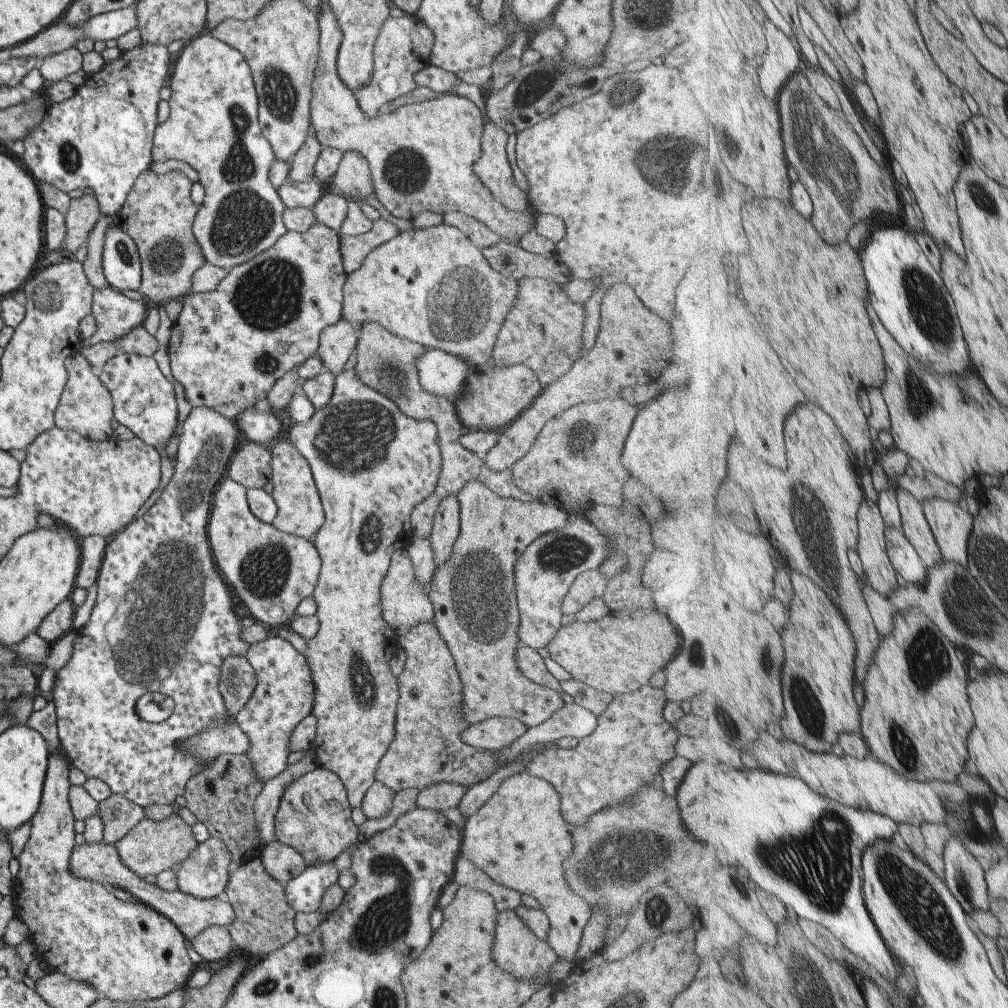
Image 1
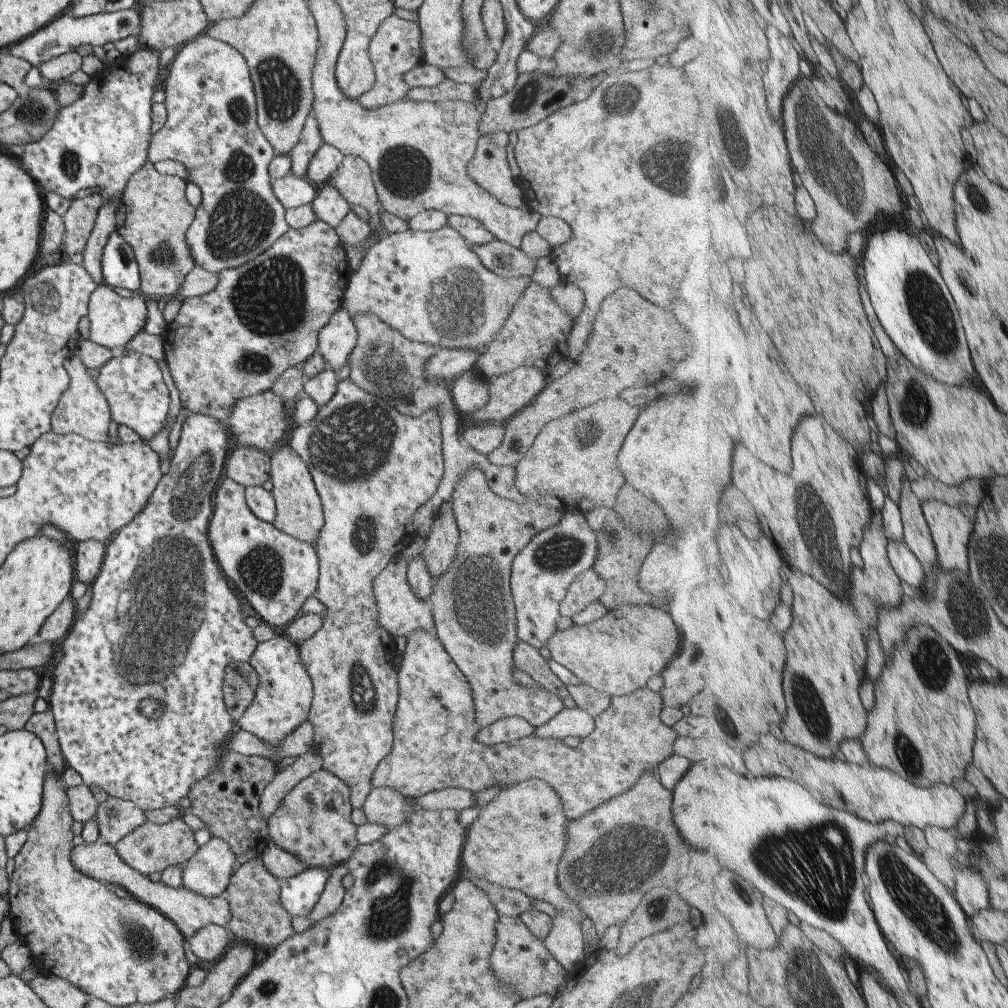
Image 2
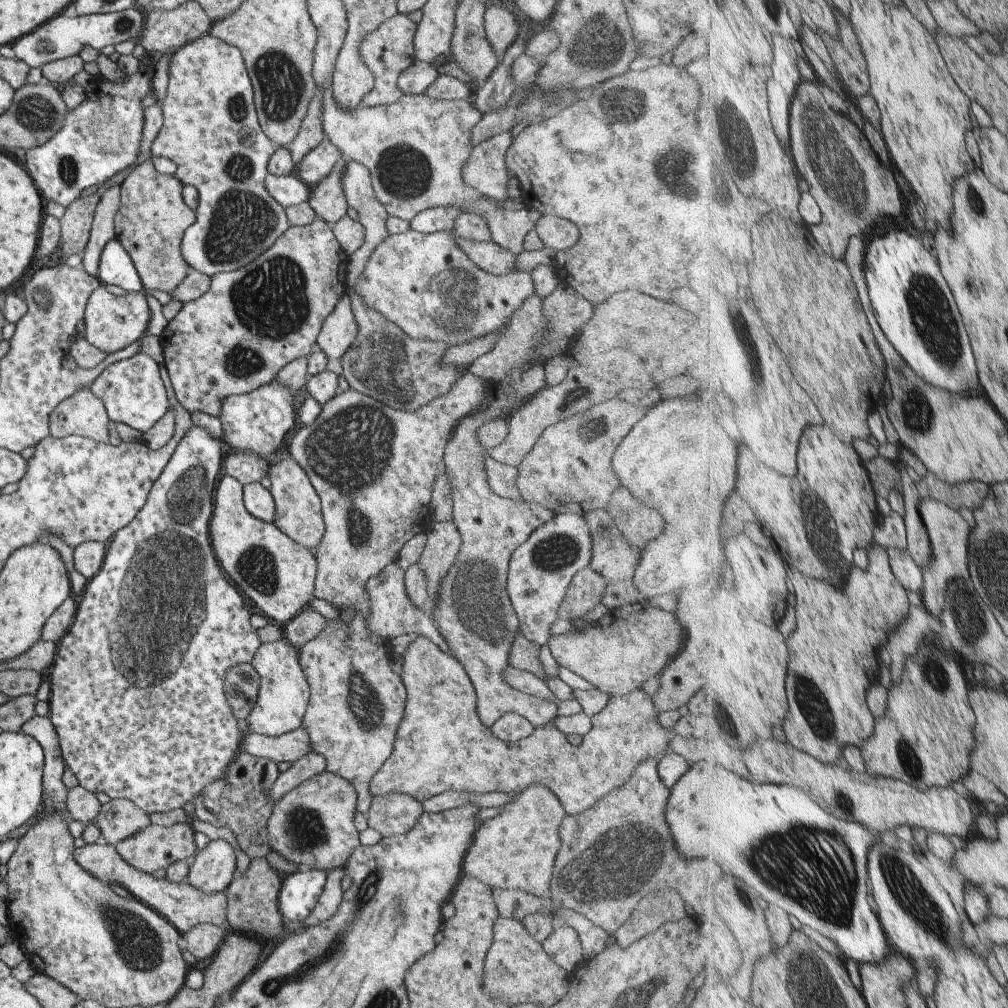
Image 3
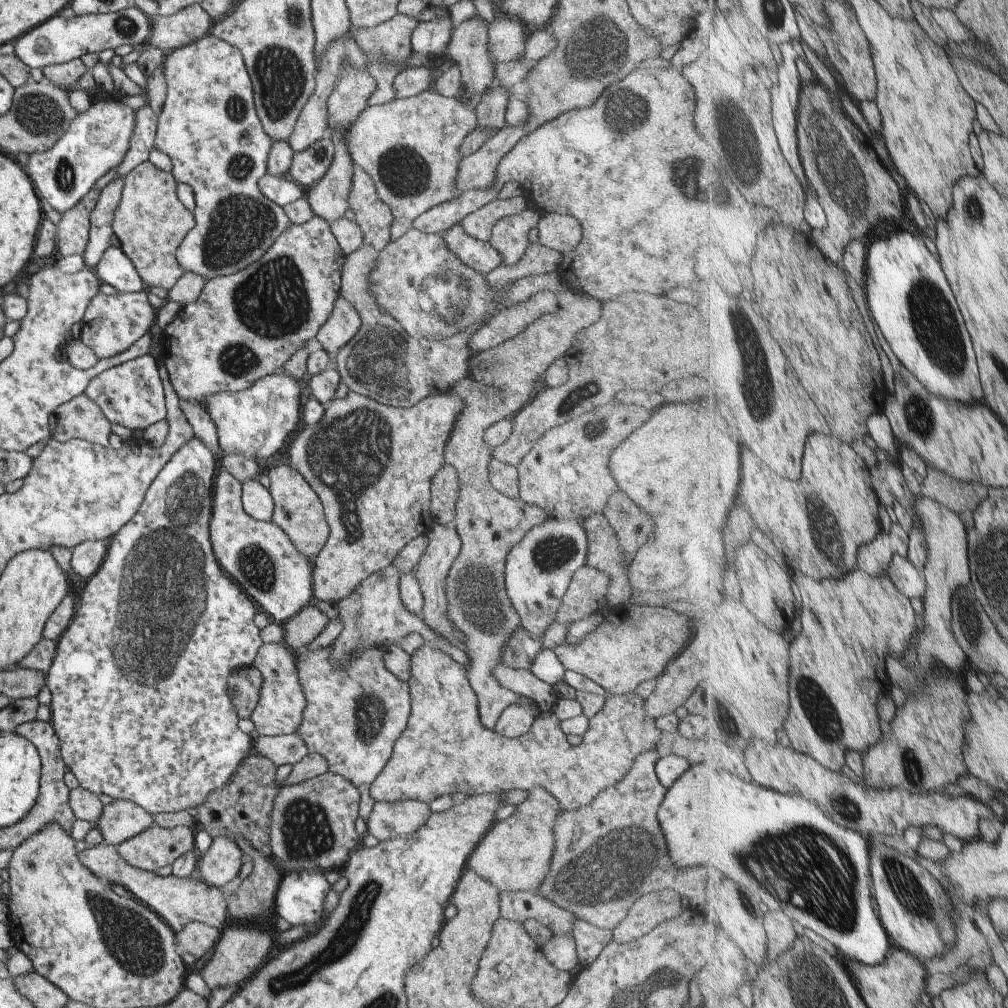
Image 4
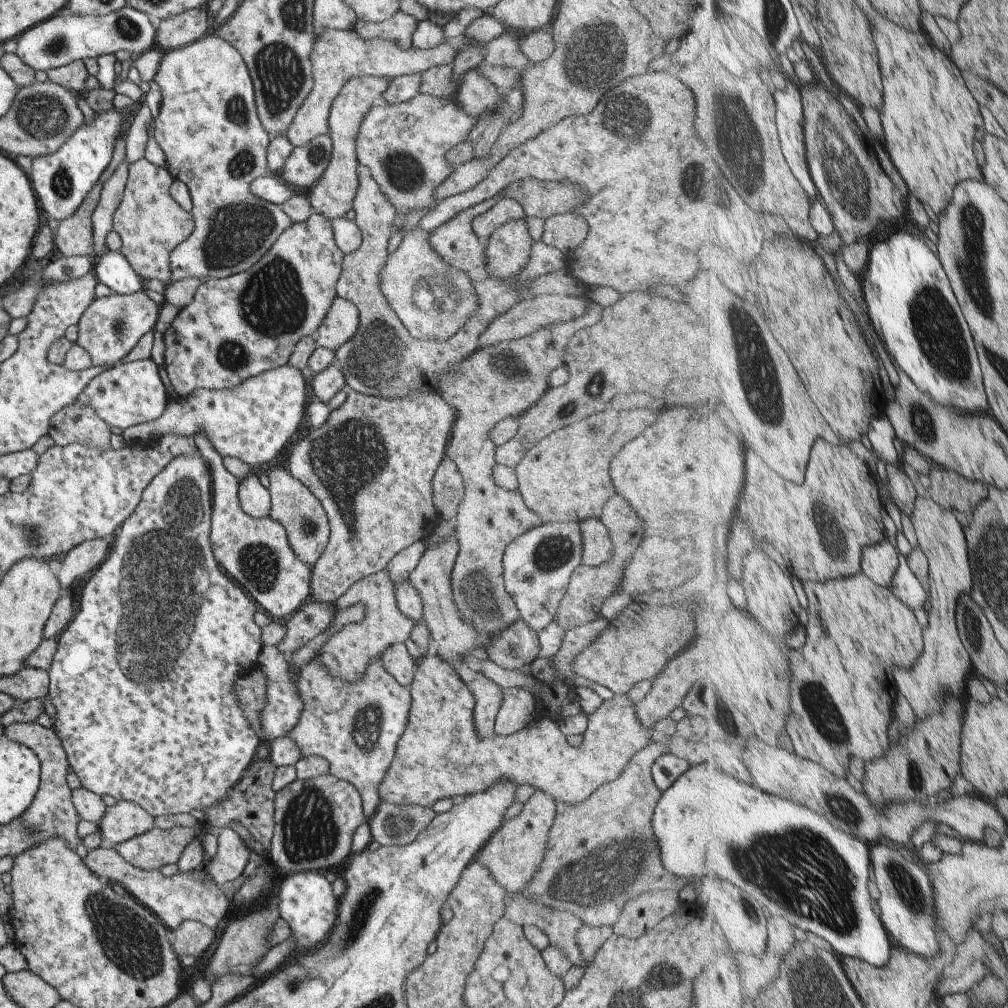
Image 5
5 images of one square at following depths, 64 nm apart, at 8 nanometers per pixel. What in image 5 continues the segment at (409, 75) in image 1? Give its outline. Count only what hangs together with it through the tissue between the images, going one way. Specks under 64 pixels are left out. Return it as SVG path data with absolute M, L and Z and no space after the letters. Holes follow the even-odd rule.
M398 10L396 14L393 14L388 20L382 22L366 22L366 20L357 20L354 24L356 34L364 40L370 40L370 38L384 38L384 40L390 40L390 42L398 42L398 46L402 50L412 48L412 36L418 28L419 21Z

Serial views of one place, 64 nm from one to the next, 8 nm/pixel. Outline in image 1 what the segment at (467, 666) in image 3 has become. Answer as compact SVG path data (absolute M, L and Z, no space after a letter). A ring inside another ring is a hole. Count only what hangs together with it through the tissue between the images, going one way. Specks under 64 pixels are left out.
M476 478L468 480L456 493L456 498L460 504L460 534L454 540L450 560L435 571L429 597L438 634L454 657L462 680L462 716L466 722L474 724L480 724L488 718L506 717L516 718L528 727L536 727L556 714L565 703L559 692L528 680L515 663L515 650L522 643L517 635L520 615L514 588L514 564L518 556L538 536L564 527L574 517L569 511L562 510L562 507L557 508L540 500L522 502L511 497L501 497Z

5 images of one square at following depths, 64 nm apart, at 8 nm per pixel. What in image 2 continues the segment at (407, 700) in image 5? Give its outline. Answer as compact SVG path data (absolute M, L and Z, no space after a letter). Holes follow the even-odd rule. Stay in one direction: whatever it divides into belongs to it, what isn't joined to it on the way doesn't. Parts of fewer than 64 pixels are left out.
M472 370L466 372L456 381L450 390L455 408L462 419L465 419L466 414L473 413L483 407L488 401L489 393L485 385L475 378ZM349 377L345 380L338 380L337 386L336 386L336 393L334 394L334 397L324 406L320 407L318 410L318 413L316 416L314 416L314 419L302 426L299 425L298 428L294 428L294 430L291 431L290 436L290 447L302 458L302 460L305 461L305 464L308 466L310 475L312 476L315 488L317 489L319 498L321 499L321 504L323 507L324 512L324 521L326 524L324 524L324 527L322 528L322 531L320 532L319 538L316 540L316 547L315 552L317 553L318 559L319 559L319 580L317 583L317 588L315 591L315 598L323 605L323 608L325 609L325 612L320 615L323 621L322 627L310 638L307 639L302 645L298 646L299 648L299 657L302 660L302 663L307 667L308 675L310 676L312 685L313 685L313 700L311 705L311 710L308 716L308 721L314 726L315 729L315 736L313 739L313 745L314 749L321 755L322 761L323 761L323 768L330 772L331 774L334 774L335 776L338 776L347 786L350 790L349 793L349 800L351 802L351 806L355 809L361 809L361 807L364 805L364 802L366 801L366 798L368 797L368 794L371 792L371 789L373 788L372 785L372 778L374 775L374 772L376 771L376 768L378 767L378 764L382 760L386 759L386 756L390 754L392 751L393 746L393 721L395 718L395 713L397 712L397 703L399 700L399 685L398 685L398 678L397 678L397 672L394 668L394 663L392 662L394 660L395 654L397 651L397 643L395 642L395 638L392 637L379 623L378 623L378 610L377 610L377 604L376 598L373 592L373 583L374 580L388 567L388 564L393 560L394 556L396 554L402 554L402 552L415 540L415 527L413 526L413 517L414 514L418 511L418 508L421 508L432 496L436 493L438 484L440 484L440 480L443 478L443 453L441 450L442 445L442 438L441 438L441 426L439 424L439 415L437 414L437 411L433 409L432 411L427 411L426 413L423 413L420 417L408 417L407 415L402 415L399 411L396 411L390 404L387 404L382 399L378 398L378 396L374 396L374 394L368 394L367 391L365 391L362 388L359 388Z

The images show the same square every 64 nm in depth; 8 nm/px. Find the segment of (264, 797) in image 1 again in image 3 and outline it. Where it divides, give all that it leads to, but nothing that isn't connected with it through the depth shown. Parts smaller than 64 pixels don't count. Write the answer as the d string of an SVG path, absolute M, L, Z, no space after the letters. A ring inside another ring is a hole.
M311 751L294 762L289 770L280 773L269 791L269 800L272 802L273 808L277 807L278 802L288 792L298 787L302 782L321 774L325 771L325 767L325 759L319 753Z

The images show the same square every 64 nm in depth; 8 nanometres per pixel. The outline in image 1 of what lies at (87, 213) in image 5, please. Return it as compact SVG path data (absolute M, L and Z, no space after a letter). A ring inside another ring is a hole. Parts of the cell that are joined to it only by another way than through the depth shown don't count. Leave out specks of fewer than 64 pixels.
M85 194L73 198L65 214L66 232L64 244L72 254L87 244L89 234L100 218L100 206L96 196Z

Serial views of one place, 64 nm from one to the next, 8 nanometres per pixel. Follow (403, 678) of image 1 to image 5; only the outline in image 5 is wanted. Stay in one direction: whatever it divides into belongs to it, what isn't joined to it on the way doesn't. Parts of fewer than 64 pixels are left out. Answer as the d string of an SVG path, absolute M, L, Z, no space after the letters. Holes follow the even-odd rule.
M424 656L416 664L416 672L410 686L412 704L406 728L396 747L394 760L378 786L380 801L394 804L419 804L432 807L435 802L443 798L457 800L464 795L484 792L496 782L510 780L514 784L528 784L553 796L557 802L564 802L568 806L584 802L594 790L602 784L616 780L628 760L651 742L658 738L652 728L648 729L638 719L635 702L630 702L626 695L614 695L612 700L603 702L588 716L586 732L580 746L573 747L567 737L560 732L560 723L553 717L537 716L530 725L516 734L508 736L497 735L482 738L474 726L474 695L462 681L460 675L448 662L440 656Z

